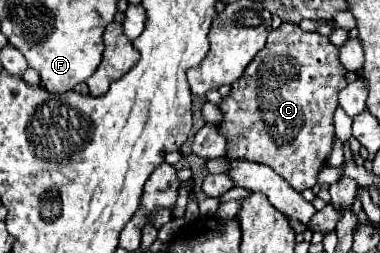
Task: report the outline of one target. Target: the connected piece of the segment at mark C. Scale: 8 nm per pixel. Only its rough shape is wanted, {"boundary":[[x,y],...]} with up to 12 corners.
{"boundary":[[272,30],[218,106],[226,158],[298,192],[334,146],[338,46]]}

